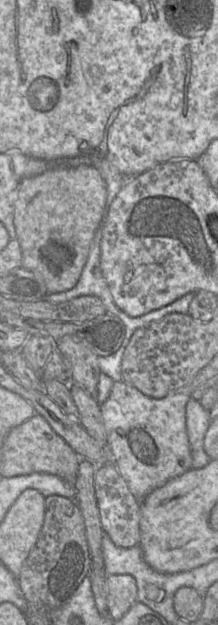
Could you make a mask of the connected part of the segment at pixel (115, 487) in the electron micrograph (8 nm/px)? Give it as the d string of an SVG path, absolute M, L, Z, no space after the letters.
M113 463L96 466L94 489L104 534L107 534L118 547L139 546L141 504L131 493L126 481Z

